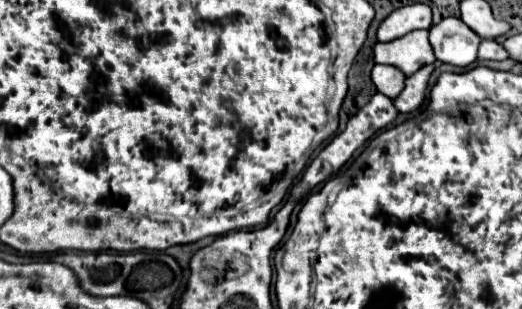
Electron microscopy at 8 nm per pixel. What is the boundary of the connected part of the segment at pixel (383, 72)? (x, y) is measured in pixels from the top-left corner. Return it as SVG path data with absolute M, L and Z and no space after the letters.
M374 65L372 83L376 85L378 93L384 93L384 95L396 99L404 89L406 75L394 65Z

